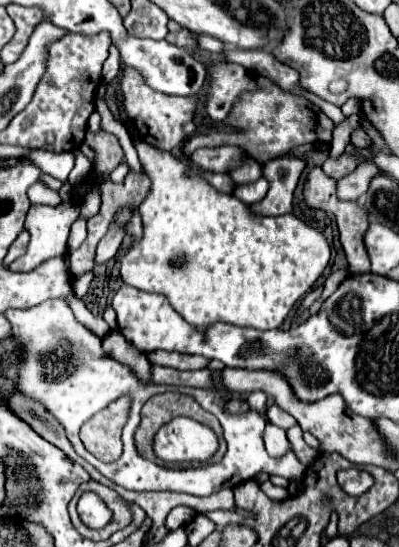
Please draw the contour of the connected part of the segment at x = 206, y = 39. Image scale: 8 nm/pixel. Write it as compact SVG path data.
M194 34L200 48L208 50L212 53L221 53L224 45L218 39L212 38L205 34Z

